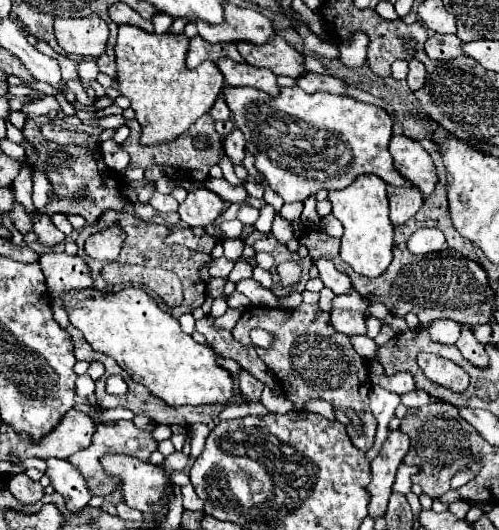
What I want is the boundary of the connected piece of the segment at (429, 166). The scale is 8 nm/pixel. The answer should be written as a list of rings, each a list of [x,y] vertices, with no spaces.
[[[395,134],[391,138],[389,152],[393,156],[393,164],[397,172],[405,180],[409,180],[415,188],[419,188],[423,198],[429,198],[437,184],[437,174],[427,150],[419,142],[403,134]]]

